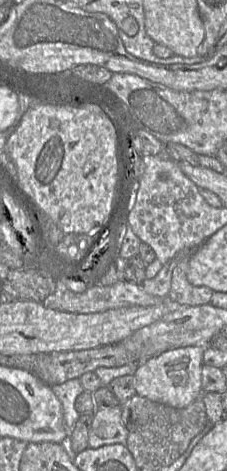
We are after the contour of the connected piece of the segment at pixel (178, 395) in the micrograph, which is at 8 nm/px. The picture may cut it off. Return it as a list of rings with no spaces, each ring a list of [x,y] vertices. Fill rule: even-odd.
[[[196,345],[176,348],[139,364],[133,374],[137,395],[173,408],[181,409],[190,405],[203,392],[201,371],[203,354],[207,347]]]

